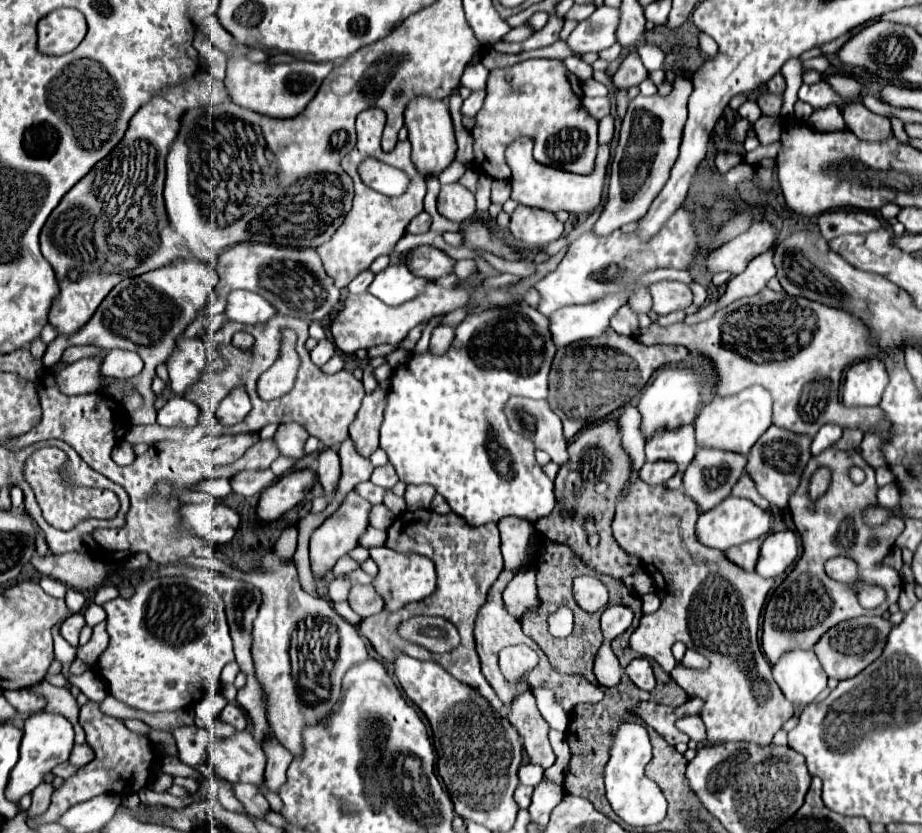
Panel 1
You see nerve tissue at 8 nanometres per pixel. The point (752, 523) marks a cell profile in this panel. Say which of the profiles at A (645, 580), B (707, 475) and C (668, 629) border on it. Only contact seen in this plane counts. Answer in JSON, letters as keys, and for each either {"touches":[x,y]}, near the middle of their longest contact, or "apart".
{"A":"apart","B":{"touches":[716,505]},"C":{"touches":[699,539]}}

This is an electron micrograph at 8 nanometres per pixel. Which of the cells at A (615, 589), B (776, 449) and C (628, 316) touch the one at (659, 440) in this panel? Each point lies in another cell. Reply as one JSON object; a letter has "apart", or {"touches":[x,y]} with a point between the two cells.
{"A":"apart","B":"apart","C":"apart"}

